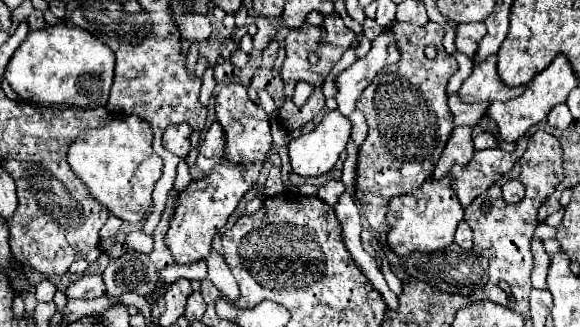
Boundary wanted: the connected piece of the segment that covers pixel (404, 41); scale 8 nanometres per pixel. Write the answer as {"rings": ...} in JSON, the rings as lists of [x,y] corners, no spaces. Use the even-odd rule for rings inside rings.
{"rings":[[[428,21],[424,27],[400,23],[390,31],[396,35],[402,59],[392,67],[384,67],[356,103],[368,123],[368,137],[358,153],[356,199],[370,227],[380,233],[388,233],[386,207],[390,197],[418,189],[432,175],[444,143],[454,129],[452,115],[446,105],[446,83],[458,71],[456,59],[442,47],[442,25],[434,21]],[[426,45],[436,45],[436,59],[428,59],[424,55]]]}

